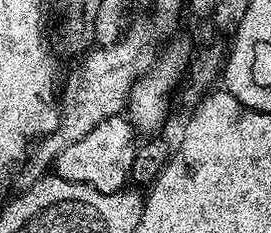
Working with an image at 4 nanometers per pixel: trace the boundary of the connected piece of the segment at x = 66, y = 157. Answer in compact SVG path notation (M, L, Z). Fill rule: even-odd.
M126 115L105 118L101 126L89 130L85 138L66 144L55 161L54 171L69 182L87 184L99 192L121 192L128 187L133 166L133 154L137 147L136 129Z

